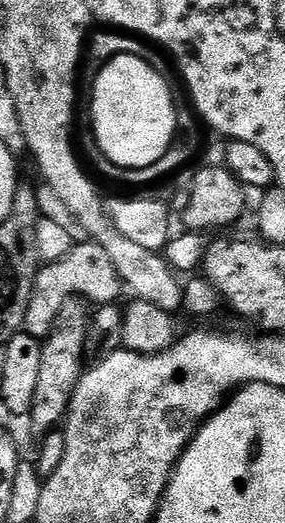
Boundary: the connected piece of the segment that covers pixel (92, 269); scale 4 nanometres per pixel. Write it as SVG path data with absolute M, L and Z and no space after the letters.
M93 240L84 245L72 244L69 255L46 262L35 276L29 307L25 311L23 329L29 335L45 339L51 334L51 328L61 307L65 307L65 303L69 303L71 297L86 297L88 302L100 306L118 302L118 297L124 296L124 293L123 280L117 273L117 267L113 265L113 259L109 259L105 247L101 247Z

